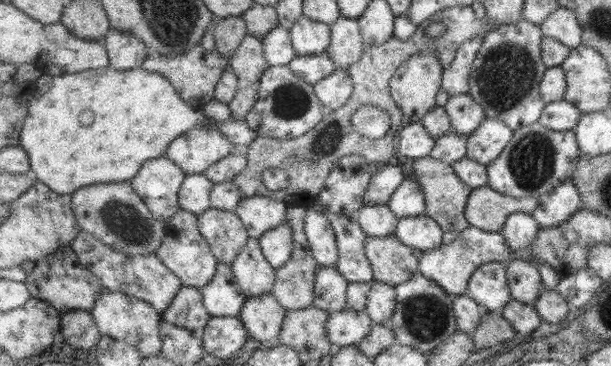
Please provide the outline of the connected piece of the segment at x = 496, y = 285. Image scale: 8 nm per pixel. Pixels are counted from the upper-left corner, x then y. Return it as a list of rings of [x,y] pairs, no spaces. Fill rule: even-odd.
[[[500,261],[483,264],[469,282],[470,295],[484,312],[501,312],[511,301],[507,264]]]

